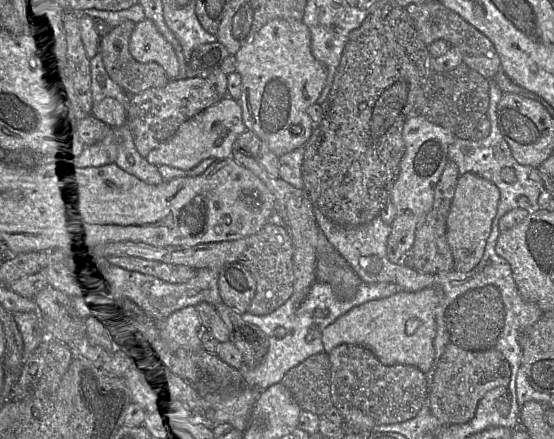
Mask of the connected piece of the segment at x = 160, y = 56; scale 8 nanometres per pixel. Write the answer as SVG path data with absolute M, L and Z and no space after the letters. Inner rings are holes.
M149 19L136 23L131 29L125 42L125 56L136 63L158 64L169 80L178 77L175 51Z

